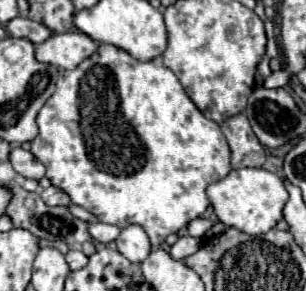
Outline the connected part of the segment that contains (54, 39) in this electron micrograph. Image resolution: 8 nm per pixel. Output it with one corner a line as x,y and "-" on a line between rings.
68,31
52,35
44,43
36,45
36,59
60,69
74,69
88,59
96,47
98,45
88,35
80,31

